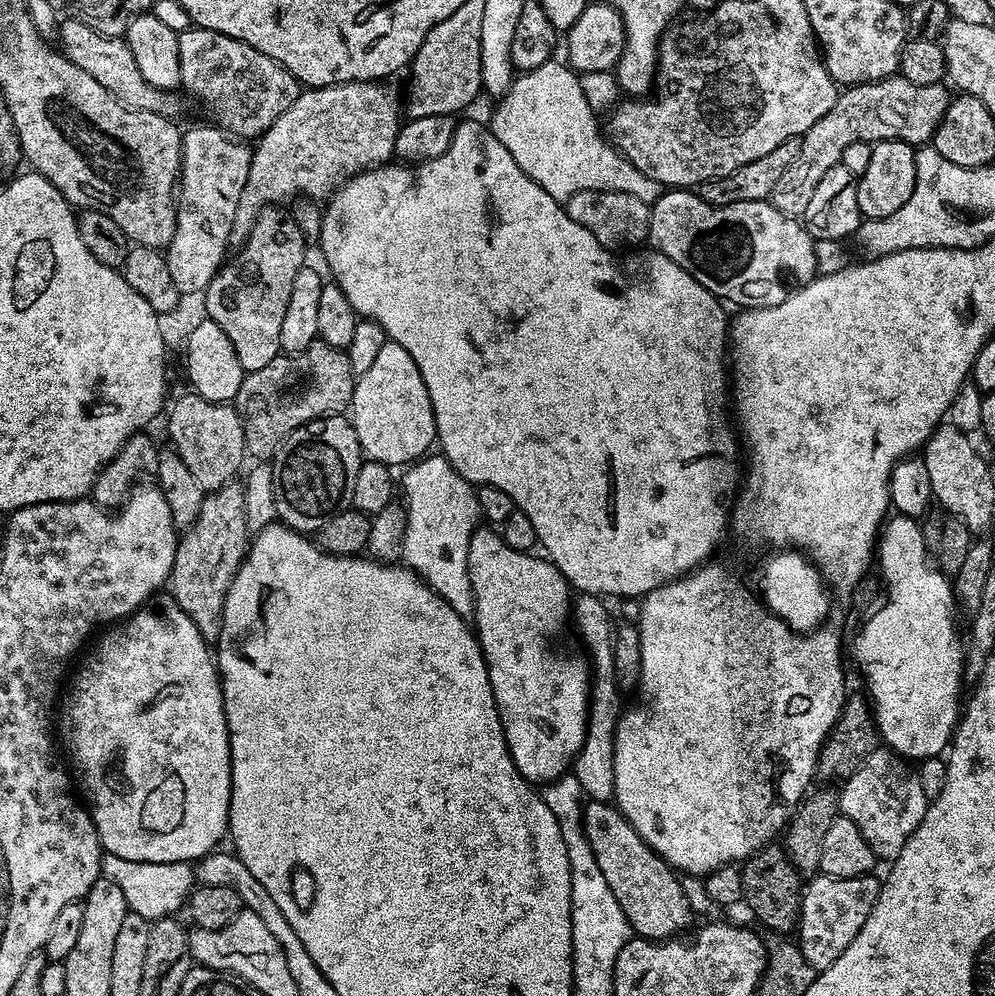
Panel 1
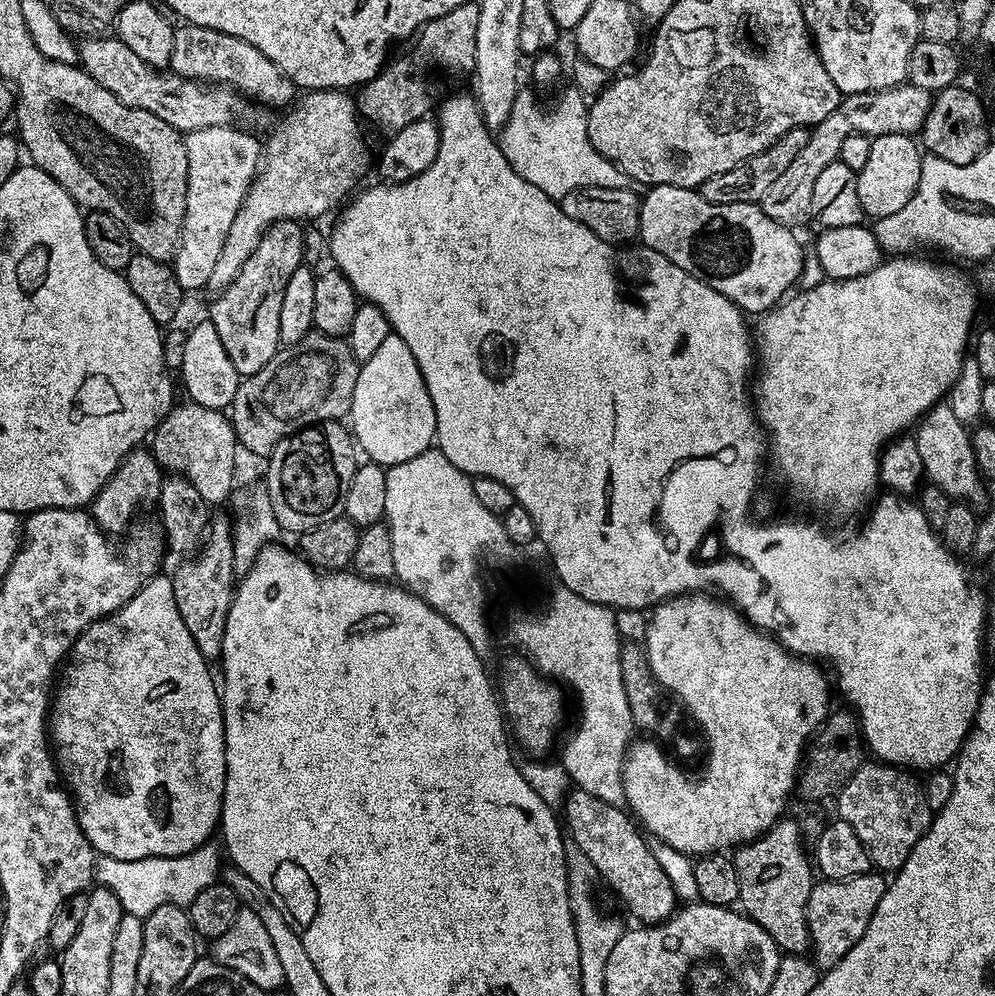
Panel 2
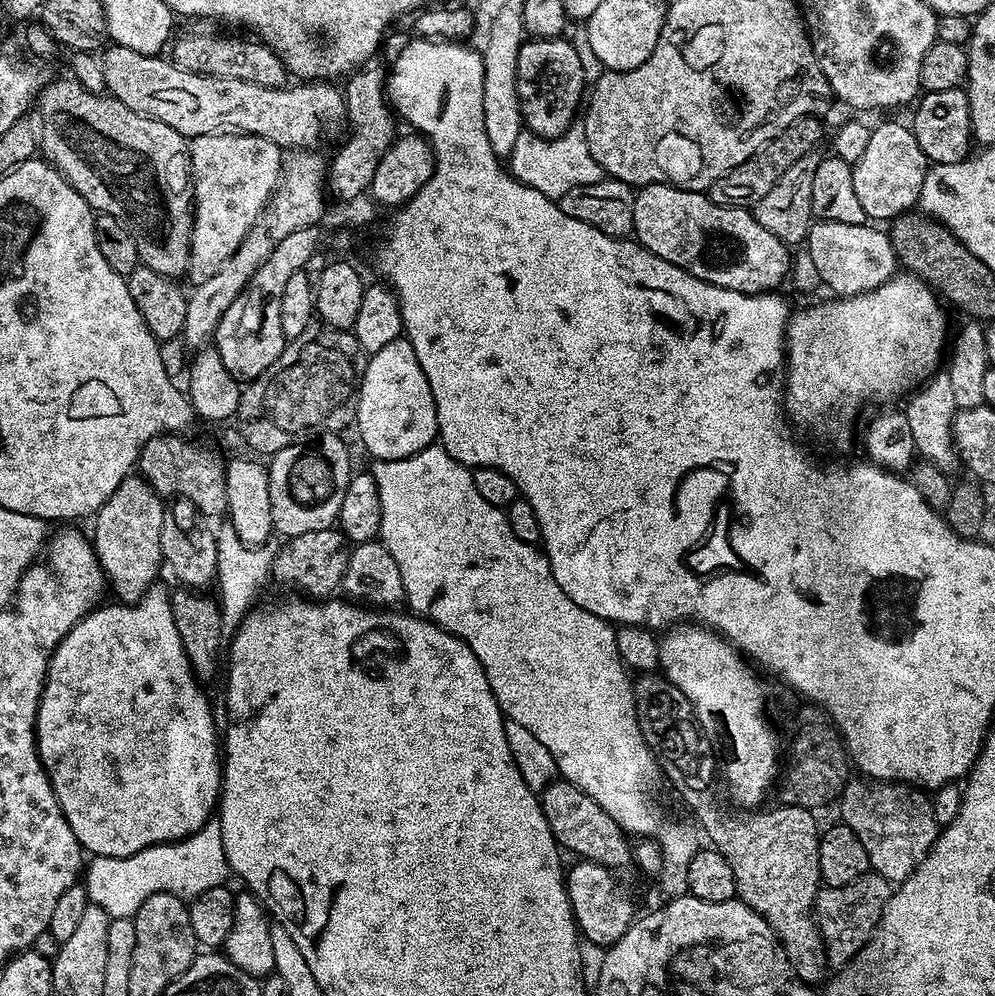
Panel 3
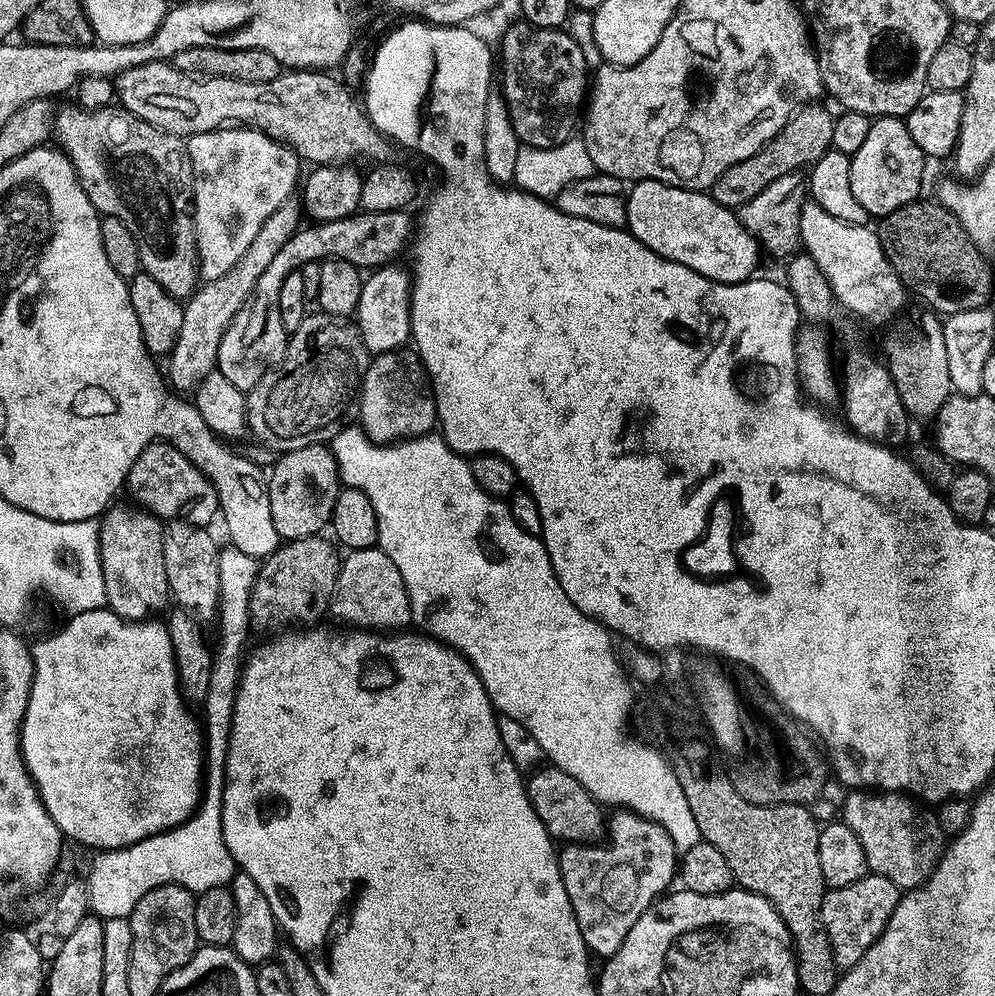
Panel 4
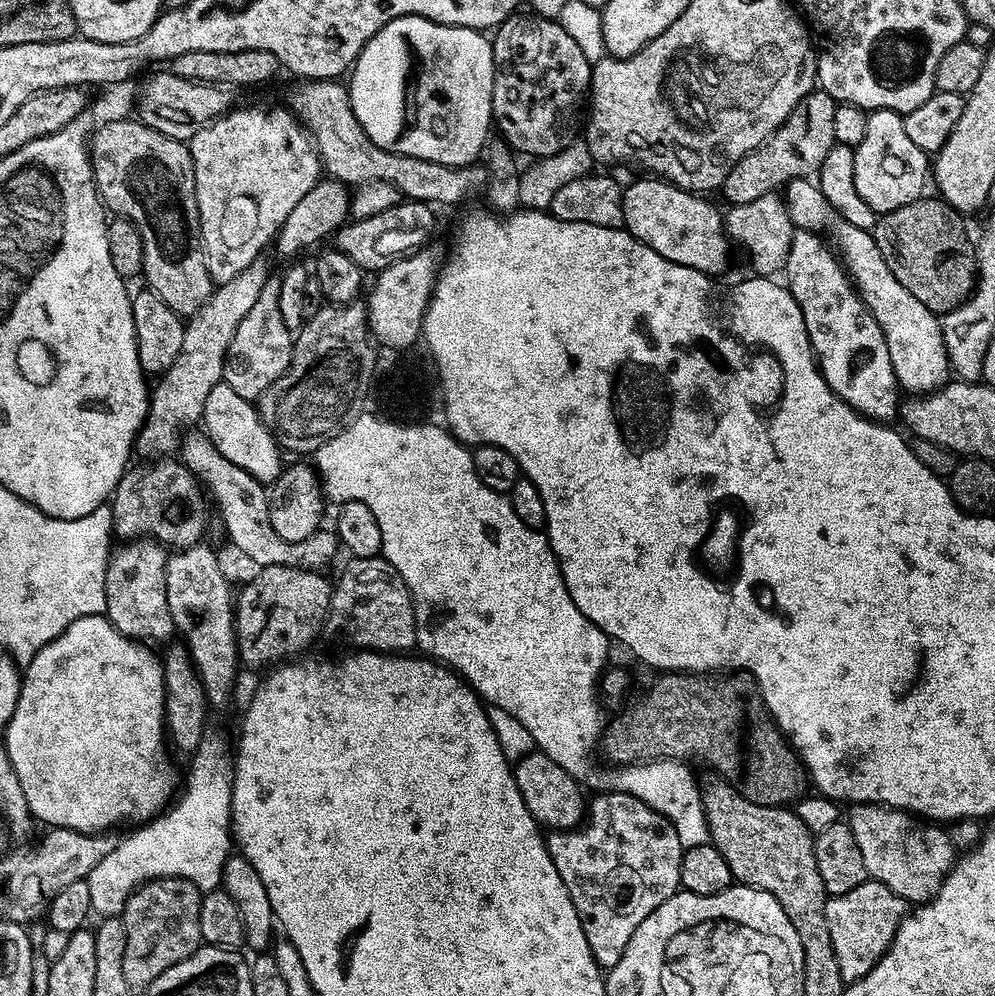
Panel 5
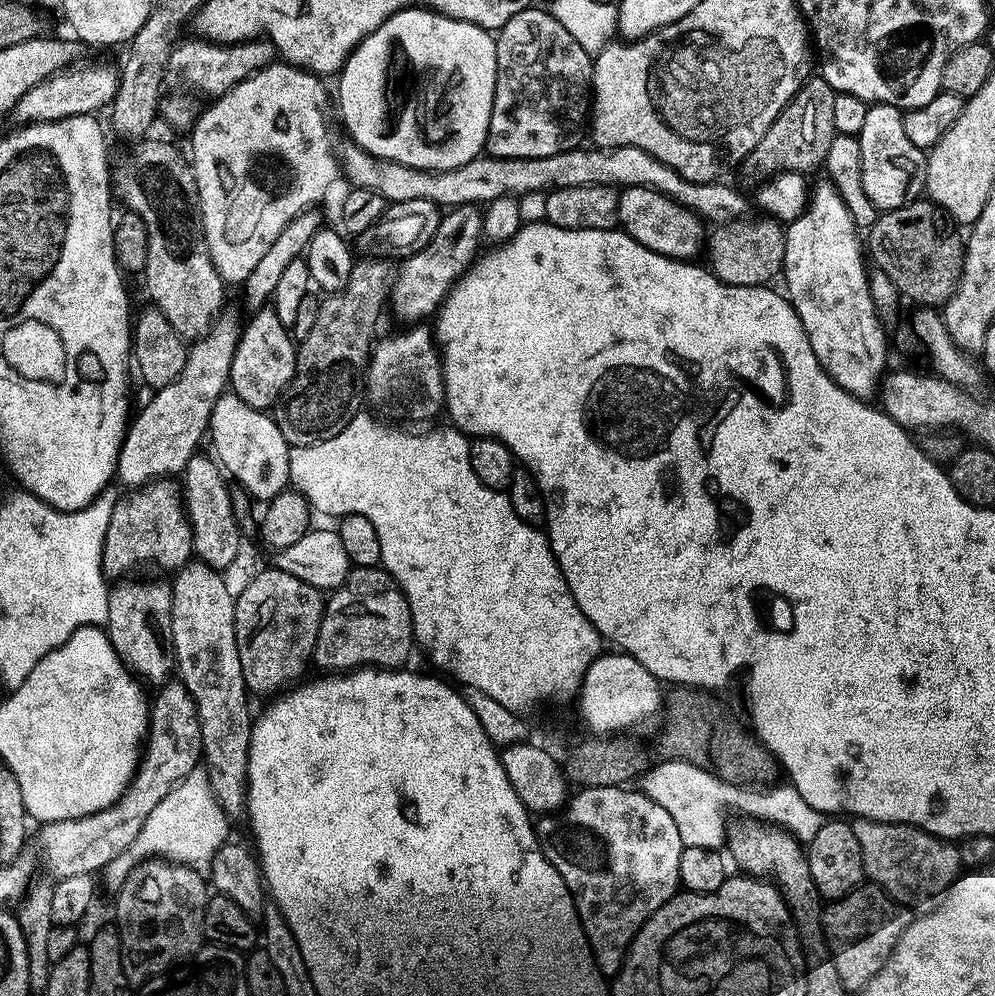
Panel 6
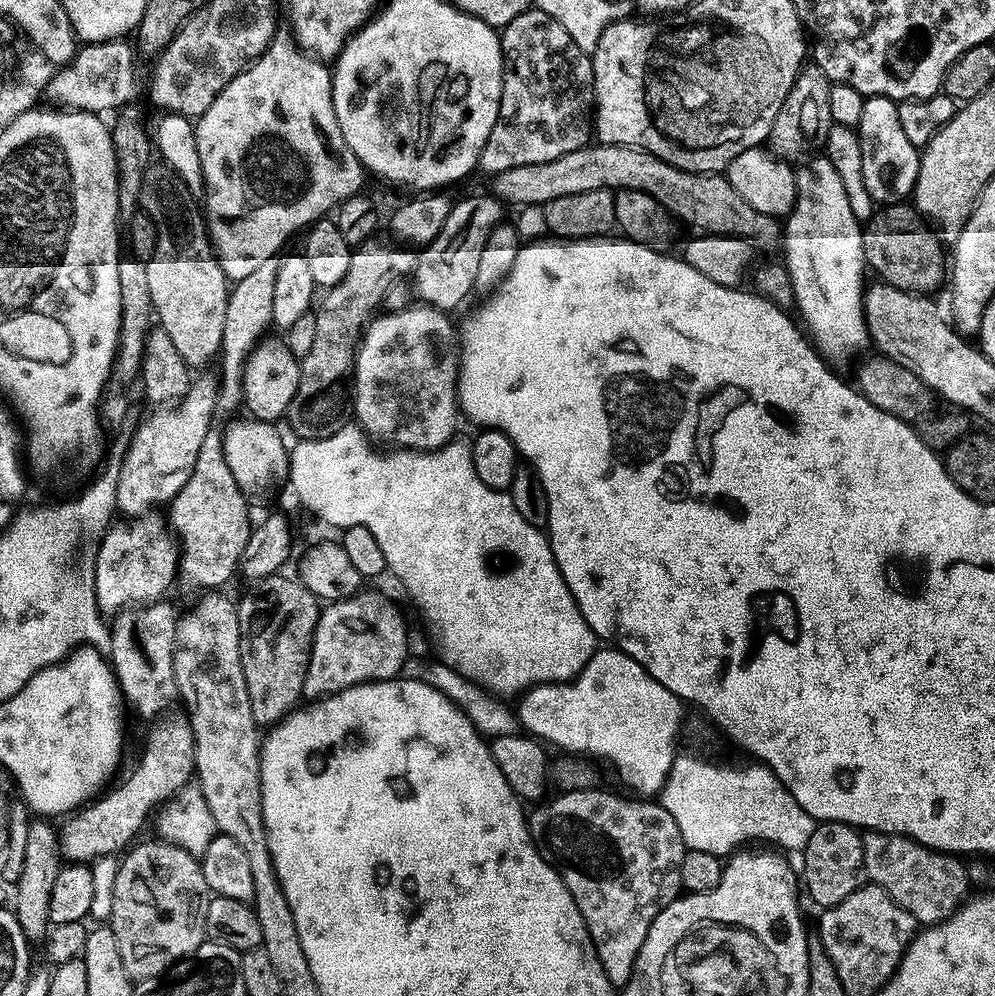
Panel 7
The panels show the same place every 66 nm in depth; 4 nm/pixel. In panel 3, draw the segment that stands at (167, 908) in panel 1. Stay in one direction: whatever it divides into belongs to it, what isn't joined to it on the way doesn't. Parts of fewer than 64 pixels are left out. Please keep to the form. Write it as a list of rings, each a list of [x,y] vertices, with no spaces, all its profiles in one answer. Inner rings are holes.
[[[210,818],[185,840],[172,840],[168,844],[155,844],[138,854],[126,858],[92,856],[87,861],[82,883],[93,904],[102,906],[108,916],[135,917],[136,912],[152,894],[169,892],[175,896],[191,898],[214,886],[224,884],[230,876],[226,850],[222,846],[220,821]]]

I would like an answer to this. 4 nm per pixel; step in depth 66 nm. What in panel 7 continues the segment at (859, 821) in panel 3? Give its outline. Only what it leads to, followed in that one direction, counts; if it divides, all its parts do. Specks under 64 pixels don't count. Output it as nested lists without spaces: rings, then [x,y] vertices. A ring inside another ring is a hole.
[[[868,832],[862,843],[863,875],[886,890],[895,904],[902,906],[902,910],[915,918],[917,925],[941,924],[965,903],[970,889],[968,870],[955,855],[935,852],[933,848],[927,848],[909,836],[891,836],[885,832]]]

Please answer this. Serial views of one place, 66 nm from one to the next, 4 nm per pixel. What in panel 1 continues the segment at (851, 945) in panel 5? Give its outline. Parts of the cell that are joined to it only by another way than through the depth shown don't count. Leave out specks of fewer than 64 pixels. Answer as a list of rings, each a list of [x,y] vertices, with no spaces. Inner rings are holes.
[[[816,874],[809,879],[812,880],[809,884],[807,881],[803,885],[798,921],[798,933],[800,932],[798,947],[802,958],[806,958],[808,965],[815,968],[817,972],[824,972],[830,966],[834,966],[834,962],[838,962],[838,958],[842,958],[846,946],[850,946],[850,942],[854,942],[854,938],[858,938],[862,926],[866,926],[866,918],[870,918],[870,910],[874,910],[874,902],[878,902],[880,893],[881,881],[875,880],[874,877],[875,875],[869,874],[858,878],[834,878]]]

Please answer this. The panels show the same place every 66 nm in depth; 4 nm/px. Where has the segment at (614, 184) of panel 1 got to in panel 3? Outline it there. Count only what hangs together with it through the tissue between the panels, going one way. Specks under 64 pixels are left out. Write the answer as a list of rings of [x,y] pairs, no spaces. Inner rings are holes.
[[[572,126],[567,132],[552,139],[544,139],[535,133],[524,130],[514,142],[512,155],[507,157],[507,167],[517,180],[542,194],[558,198],[574,186],[590,186],[605,179],[606,174],[590,154],[586,146],[583,127]]]

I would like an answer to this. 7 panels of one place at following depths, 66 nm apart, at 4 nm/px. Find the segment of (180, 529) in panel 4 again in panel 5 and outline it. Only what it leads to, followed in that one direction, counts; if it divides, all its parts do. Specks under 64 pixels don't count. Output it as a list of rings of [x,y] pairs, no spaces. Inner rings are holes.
[[[197,542],[173,551],[167,557],[165,578],[172,627],[184,635],[181,636],[182,643],[192,655],[209,705],[213,709],[220,708],[232,700],[232,686],[238,673],[234,594],[228,590],[224,568],[204,542]]]

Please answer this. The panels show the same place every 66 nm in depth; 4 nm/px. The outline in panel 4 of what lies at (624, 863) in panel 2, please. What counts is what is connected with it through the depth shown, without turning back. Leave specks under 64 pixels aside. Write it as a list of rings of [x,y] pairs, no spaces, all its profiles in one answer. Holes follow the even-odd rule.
[[[540,766],[527,777],[528,797],[553,841],[564,844],[591,844],[599,841],[606,832],[606,812],[566,770],[555,766]]]

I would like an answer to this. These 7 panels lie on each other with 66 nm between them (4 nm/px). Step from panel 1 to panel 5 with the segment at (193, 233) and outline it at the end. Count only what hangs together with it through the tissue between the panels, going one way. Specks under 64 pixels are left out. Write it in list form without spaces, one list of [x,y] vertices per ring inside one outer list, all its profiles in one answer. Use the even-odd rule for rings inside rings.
[[[233,107],[216,120],[211,120],[198,134],[194,134],[190,141],[190,151],[192,153],[192,165],[194,166],[194,182],[196,183],[196,197],[198,198],[198,214],[200,215],[200,237],[204,243],[204,257],[206,266],[212,275],[213,285],[219,286],[230,282],[230,278],[238,278],[250,262],[261,259],[264,247],[271,245],[276,239],[277,232],[281,228],[286,218],[289,217],[291,210],[297,205],[306,192],[322,179],[322,165],[320,154],[316,151],[313,137],[307,128],[303,127],[299,120],[292,115],[287,107],[272,108],[268,113],[264,113],[260,108],[239,108]]]

